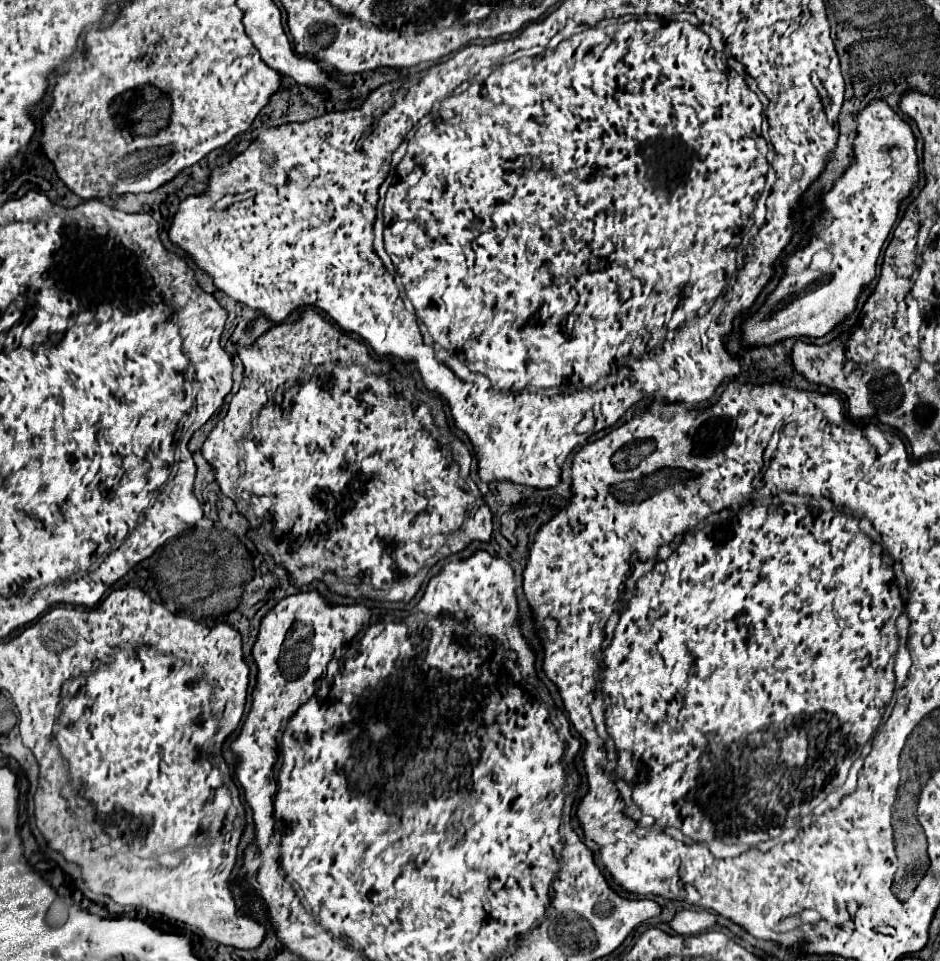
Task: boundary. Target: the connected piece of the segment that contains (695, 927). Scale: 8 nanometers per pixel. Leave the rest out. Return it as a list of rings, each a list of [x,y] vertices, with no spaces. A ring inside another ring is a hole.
[[[683,909],[669,922],[669,926],[681,935],[700,933],[716,923],[717,915],[706,911]]]

